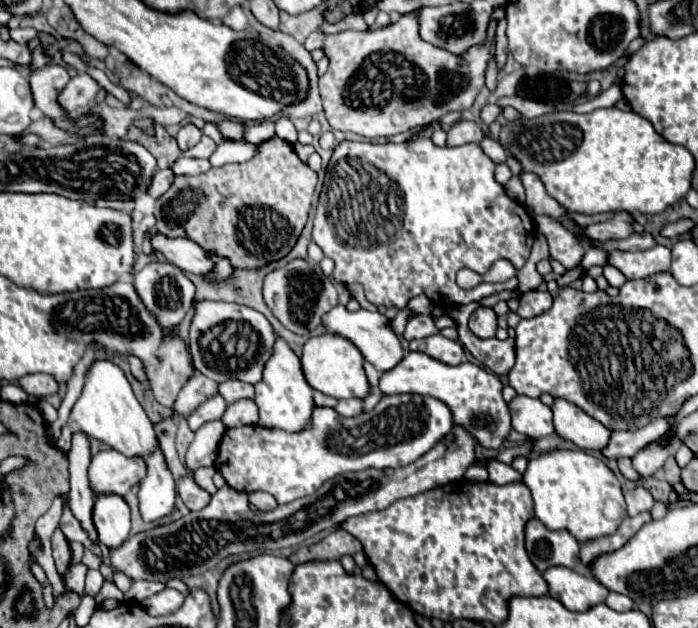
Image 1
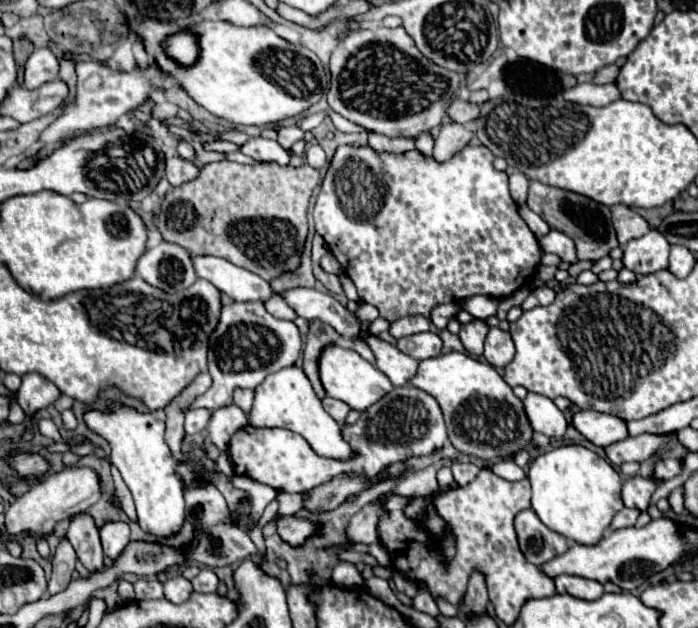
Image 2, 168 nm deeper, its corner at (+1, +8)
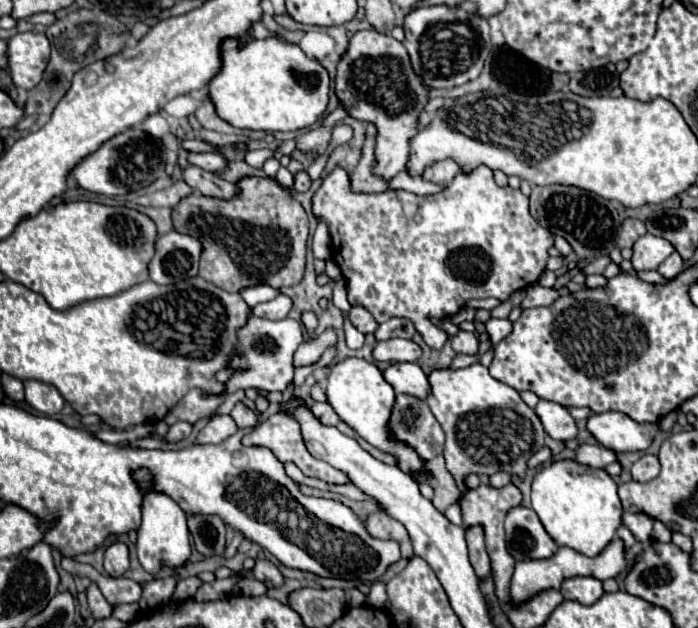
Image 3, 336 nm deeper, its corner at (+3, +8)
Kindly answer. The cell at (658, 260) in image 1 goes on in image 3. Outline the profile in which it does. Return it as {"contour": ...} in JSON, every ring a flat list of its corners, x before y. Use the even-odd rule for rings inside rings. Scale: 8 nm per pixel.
{"contour":[[645,234,641,236,635,244,633,244,633,268,637,272,647,272,647,270,657,270,657,266,675,252,673,244,669,244,669,240,661,240,653,234]]}

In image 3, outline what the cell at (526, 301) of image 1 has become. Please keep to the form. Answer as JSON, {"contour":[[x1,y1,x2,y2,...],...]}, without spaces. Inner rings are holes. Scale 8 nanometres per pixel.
{"contour":[[531,284,527,288,527,296,521,300,521,308,537,308,537,306,551,306,559,298,555,288,543,288,539,284]]}

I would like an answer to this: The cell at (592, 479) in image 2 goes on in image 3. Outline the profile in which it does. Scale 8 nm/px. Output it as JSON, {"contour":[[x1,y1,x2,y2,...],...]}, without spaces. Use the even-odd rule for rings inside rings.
{"contour":[[559,460,551,462,549,466,543,466,537,476,533,478,531,484,531,504,533,510,537,512,541,524,545,526,547,534,559,544,559,546,569,546,585,556,597,556,613,538,617,528,621,526,621,500,617,496,617,484,613,478,599,468,589,468,583,464,577,464,573,460]]}

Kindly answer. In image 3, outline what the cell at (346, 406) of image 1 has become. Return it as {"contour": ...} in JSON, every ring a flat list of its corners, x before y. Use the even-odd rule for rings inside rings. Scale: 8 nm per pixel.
{"contour":[[315,402,313,406,311,406,311,412,313,412,313,416,317,416,317,420,321,422,321,424,325,424,325,426,335,426,337,422,339,422,339,416,335,414,335,410,327,404,327,402]]}

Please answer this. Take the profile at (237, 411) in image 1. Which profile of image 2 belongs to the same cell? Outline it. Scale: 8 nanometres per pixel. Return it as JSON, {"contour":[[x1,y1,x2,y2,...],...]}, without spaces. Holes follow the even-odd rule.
{"contour":[[229,404,229,406,223,406,223,408,217,408,211,416,211,422,209,422,209,440,213,444,217,444,221,450,227,448,227,442,229,438,239,430,247,426,247,414,235,406,235,404]]}

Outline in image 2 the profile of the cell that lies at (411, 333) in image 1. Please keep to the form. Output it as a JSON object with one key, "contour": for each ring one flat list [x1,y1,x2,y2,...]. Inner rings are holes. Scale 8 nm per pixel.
{"contour":[[405,316,395,322,391,322,391,336,393,338,403,338,403,336,413,336,417,332,427,332,431,326,431,320,427,316]]}

